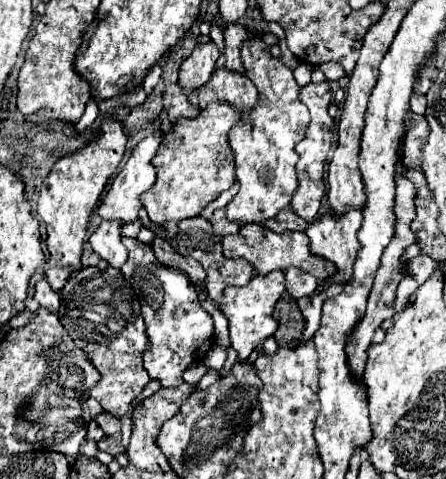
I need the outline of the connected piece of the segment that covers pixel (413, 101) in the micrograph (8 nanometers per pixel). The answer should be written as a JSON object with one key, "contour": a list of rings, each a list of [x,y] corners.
{"contour":[[[414,92],[410,98],[410,108],[414,113],[424,114],[427,108],[426,96]]]}

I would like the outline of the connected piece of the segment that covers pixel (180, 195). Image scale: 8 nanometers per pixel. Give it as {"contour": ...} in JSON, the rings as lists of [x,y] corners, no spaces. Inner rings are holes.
{"contour":[[[211,102],[193,120],[177,120],[175,128],[165,134],[153,164],[157,168],[155,186],[141,196],[149,220],[163,226],[165,222],[181,222],[197,216],[225,188],[235,184],[235,160],[229,146],[229,130],[243,120],[243,112],[229,102]]]}

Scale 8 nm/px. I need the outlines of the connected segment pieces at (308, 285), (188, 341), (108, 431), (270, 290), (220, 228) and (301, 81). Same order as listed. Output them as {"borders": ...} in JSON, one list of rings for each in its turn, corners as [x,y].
{"borders":[[[[289,268],[287,270],[287,288],[289,288],[289,294],[293,298],[303,298],[303,296],[309,296],[315,292],[317,280],[309,272]]],[[[123,238],[123,244],[129,250],[129,258],[121,266],[121,272],[141,300],[141,312],[151,342],[151,348],[145,352],[145,370],[151,378],[161,380],[163,386],[179,386],[183,382],[183,370],[195,362],[201,362],[207,350],[213,346],[211,314],[201,306],[199,294],[189,276],[183,280],[181,272],[175,274],[175,270],[169,272],[165,266],[161,266],[149,244],[139,242],[137,238]]],[[[102,413],[96,417],[93,417],[106,436],[111,436],[113,434],[119,433],[121,428],[120,420],[109,413]]],[[[275,270],[267,276],[253,276],[247,286],[229,286],[223,292],[221,298],[221,312],[229,318],[229,330],[231,330],[231,346],[237,350],[239,360],[247,360],[253,348],[275,334],[277,320],[273,318],[273,310],[277,300],[285,292],[285,272]]],[[[217,210],[211,218],[211,224],[213,224],[213,230],[217,236],[225,236],[225,234],[235,234],[241,226],[235,224],[235,222],[229,222],[225,220],[225,210]]],[[[301,64],[299,68],[295,68],[295,80],[299,86],[307,86],[311,82],[311,66],[309,64]]]]}

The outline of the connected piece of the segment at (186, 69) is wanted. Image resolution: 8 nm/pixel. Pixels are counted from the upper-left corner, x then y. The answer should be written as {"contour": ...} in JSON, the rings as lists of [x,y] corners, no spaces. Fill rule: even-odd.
{"contour":[[[215,42],[197,44],[193,54],[181,64],[179,86],[183,90],[193,90],[193,88],[203,86],[211,78],[211,74],[215,70],[217,56],[219,56],[219,50],[217,50]]]}

